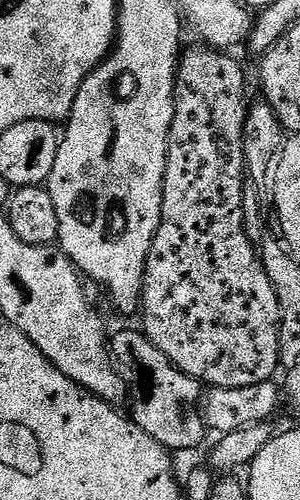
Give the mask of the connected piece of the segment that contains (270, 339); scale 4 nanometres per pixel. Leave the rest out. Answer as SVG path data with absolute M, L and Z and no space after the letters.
M198 46L202 48L190 48L187 47L185 51L179 55L178 58L178 73L174 79L174 113L172 114L172 126L170 127L170 137L168 138L168 150L166 151L166 169L164 170L164 186L162 187L162 213L160 214L160 226L156 230L156 238L152 238L152 250L148 254L148 262L146 263L146 269L144 270L144 278L142 279L142 298L140 301L141 311L146 311L146 317L143 318L141 327L144 329L146 336L152 342L152 346L156 346L156 350L160 350L160 354L164 354L173 362L178 369L184 374L188 374L193 380L198 380L203 386L209 386L210 388L239 388L240 386L256 386L260 382L265 380L274 380L276 374L274 371L279 371L280 361L278 358L278 351L280 350L280 338L278 337L278 323L282 321L282 315L280 314L280 302L276 298L276 290L272 286L272 282L268 278L268 274L264 270L259 253L256 251L256 245L251 242L246 233L246 227L244 226L244 210L242 209L242 185L244 183L244 168L241 163L230 164L230 162L236 160L238 162L243 161L243 128L246 121L246 109L248 107L248 94L246 90L246 74L241 64L228 57L227 53L213 50L204 46Z

